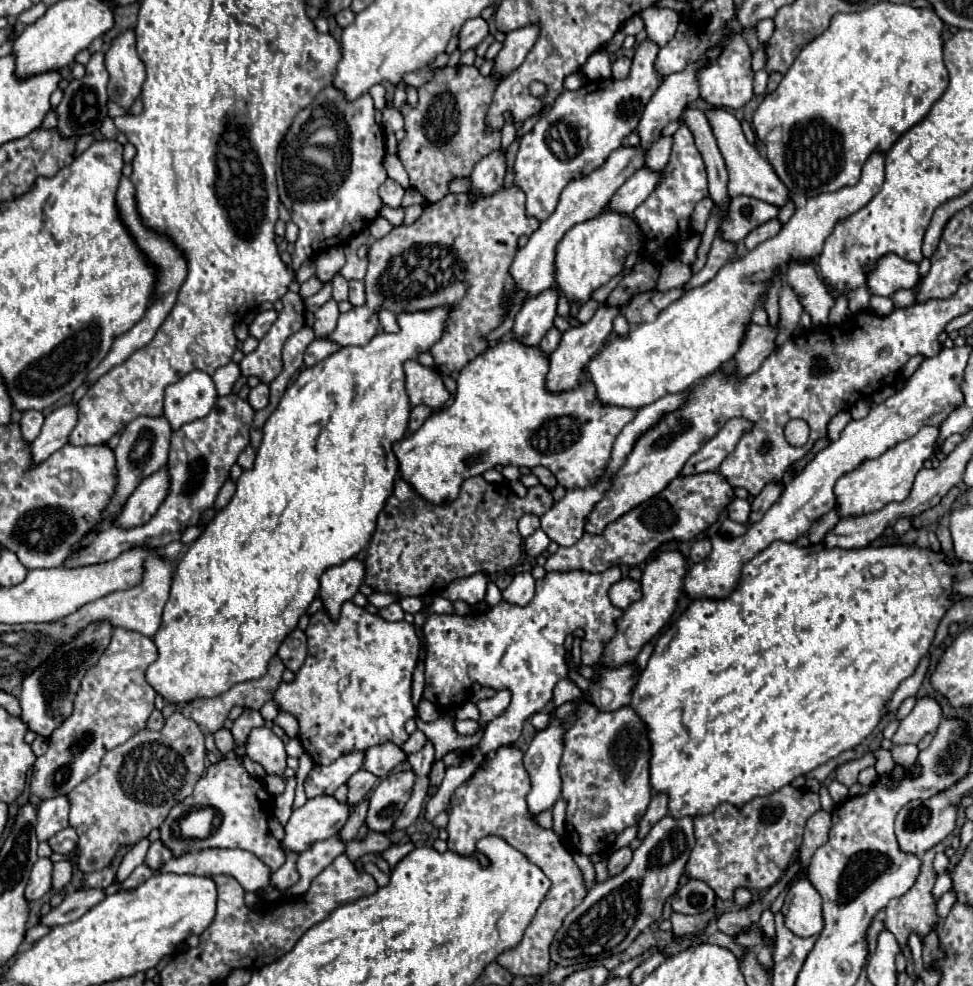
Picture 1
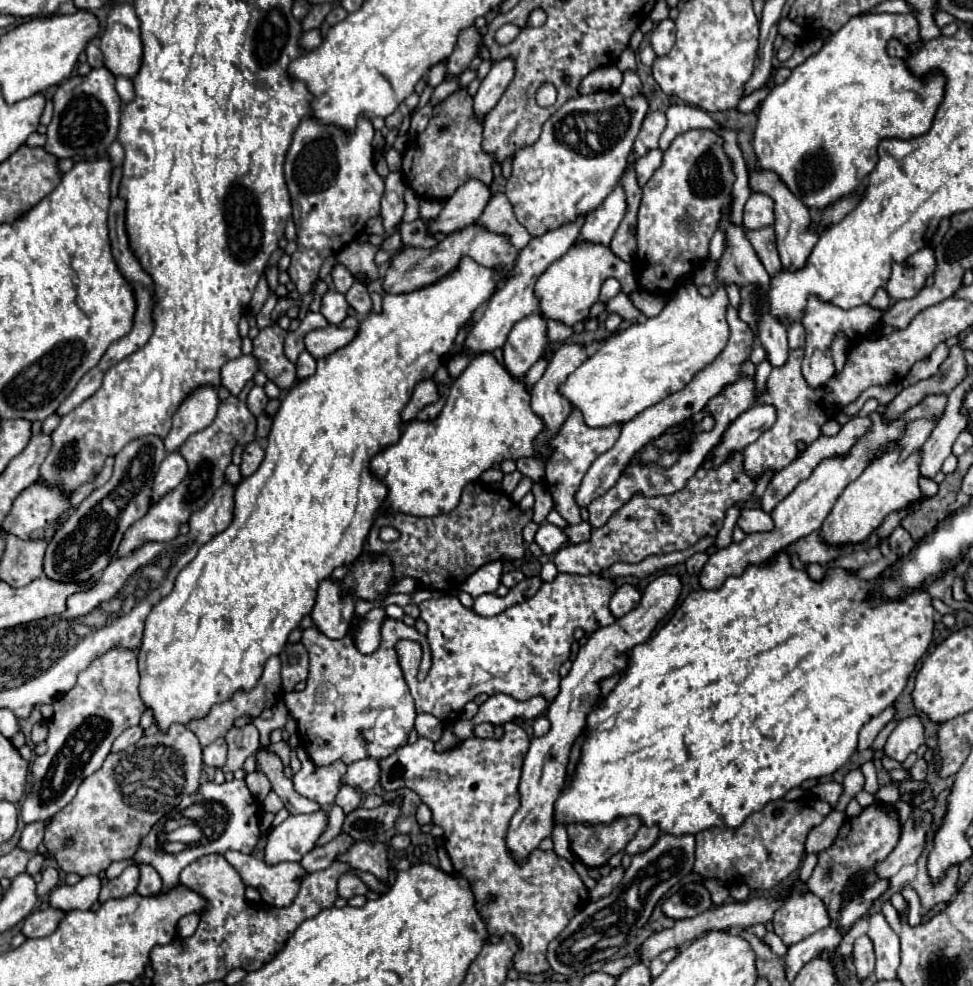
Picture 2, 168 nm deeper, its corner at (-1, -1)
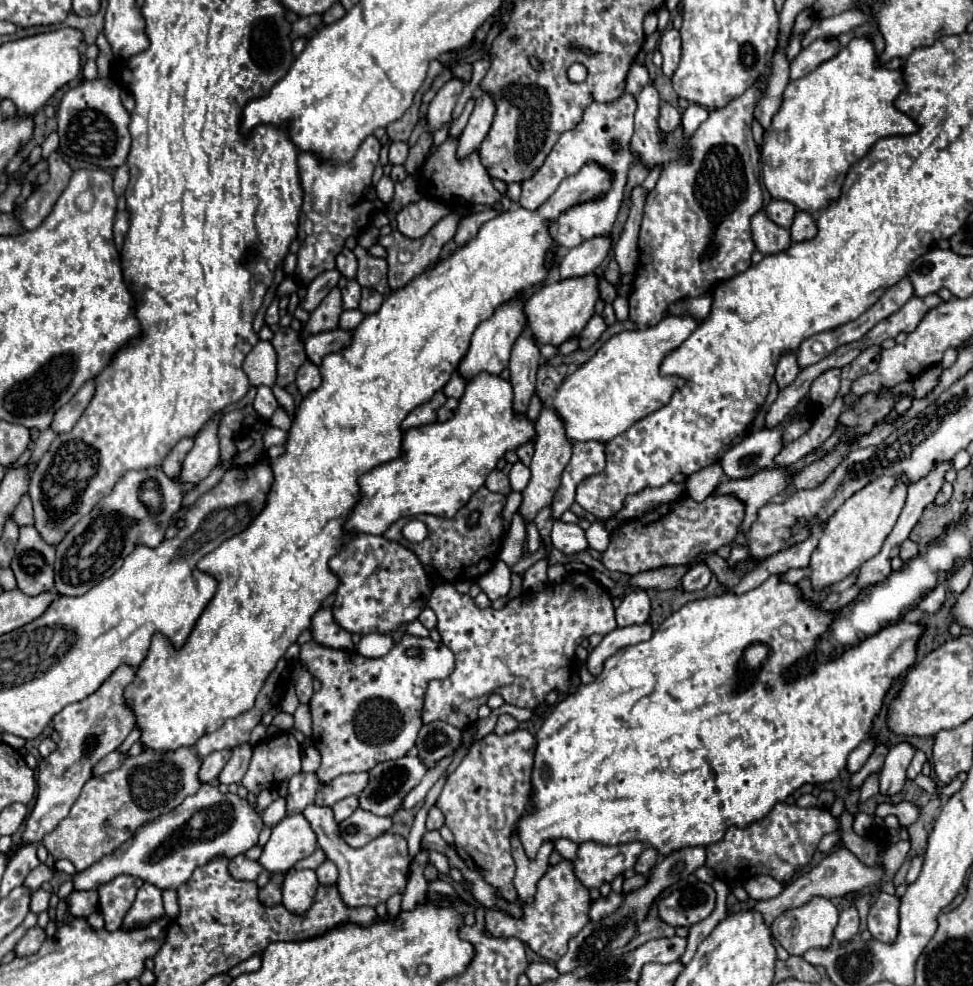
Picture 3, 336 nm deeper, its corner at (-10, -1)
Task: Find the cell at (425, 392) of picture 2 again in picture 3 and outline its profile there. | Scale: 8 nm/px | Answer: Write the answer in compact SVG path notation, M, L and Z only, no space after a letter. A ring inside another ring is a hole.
M439 391L433 395L433 399L429 403L423 403L419 407L415 407L401 423L401 429L407 431L411 427L421 427L421 425L429 425L429 423L435 423L437 421L437 411L439 407L445 403L445 395Z

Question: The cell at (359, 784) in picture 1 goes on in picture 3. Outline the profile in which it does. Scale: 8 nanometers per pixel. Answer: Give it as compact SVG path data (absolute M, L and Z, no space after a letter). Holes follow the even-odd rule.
M351 795L351 797L347 797L347 799L341 799L339 803L335 803L335 805L333 805L335 821L339 823L339 821L347 819L347 815L351 815L357 807L359 807L359 801L357 801L357 797L355 797L355 795Z

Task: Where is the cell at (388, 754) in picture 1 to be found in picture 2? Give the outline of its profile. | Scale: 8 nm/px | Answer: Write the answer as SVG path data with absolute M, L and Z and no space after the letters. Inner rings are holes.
M374 757L354 761L342 779L342 783L360 787L362 793L368 793L378 781L380 781L380 765L378 765L378 759Z

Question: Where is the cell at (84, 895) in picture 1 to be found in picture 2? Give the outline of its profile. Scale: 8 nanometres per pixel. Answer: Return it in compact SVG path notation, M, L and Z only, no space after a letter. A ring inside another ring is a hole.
M44 909L44 911L34 911L32 915L26 917L24 921L24 927L22 927L22 933L28 937L28 939L34 939L34 937L46 937L50 933L54 933L60 925L60 921L66 917L66 911L60 911L60 909Z

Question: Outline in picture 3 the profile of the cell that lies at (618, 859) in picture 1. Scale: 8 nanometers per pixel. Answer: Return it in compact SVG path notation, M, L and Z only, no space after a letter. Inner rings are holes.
M609 893L609 897L601 897L599 901L595 901L591 905L591 911L589 911L589 919L591 923L599 923L603 917L609 917L617 907L621 905L621 895L617 893Z

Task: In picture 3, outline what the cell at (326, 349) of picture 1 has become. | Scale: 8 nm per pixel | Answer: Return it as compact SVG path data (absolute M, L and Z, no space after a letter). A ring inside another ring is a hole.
M305 361L299 371L297 371L297 379L295 379L297 387L299 387L299 393L305 397L309 391L317 389L321 385L321 375L319 375L319 369L311 363L311 361Z

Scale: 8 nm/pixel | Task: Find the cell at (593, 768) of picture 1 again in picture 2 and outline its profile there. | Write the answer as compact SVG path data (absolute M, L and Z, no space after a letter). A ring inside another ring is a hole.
M638 815L618 817L608 825L570 823L570 847L574 851L576 845L576 857L586 867L602 867L614 853L622 851L628 845L628 841L634 837L640 825L642 821Z

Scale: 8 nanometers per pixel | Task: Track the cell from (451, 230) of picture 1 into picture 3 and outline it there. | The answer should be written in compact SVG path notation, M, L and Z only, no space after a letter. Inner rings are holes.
M343 329L323 331L323 333L317 333L317 335L309 335L305 339L307 359L319 367L321 365L321 359L325 355L335 353L335 351L341 351L343 347L347 347L349 339L351 339L351 333L349 331L343 331Z

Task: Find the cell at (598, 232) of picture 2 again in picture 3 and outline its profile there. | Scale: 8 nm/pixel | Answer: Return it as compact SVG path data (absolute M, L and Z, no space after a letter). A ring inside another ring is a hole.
M611 237L591 239L591 243L583 243L575 249L569 249L559 263L561 279L591 275L599 267L599 263L607 257L609 247L611 247Z

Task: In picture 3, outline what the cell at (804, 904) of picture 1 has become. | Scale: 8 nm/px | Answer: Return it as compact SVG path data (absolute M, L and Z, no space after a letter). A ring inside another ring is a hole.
M813 897L811 901L807 901L801 907L783 911L783 915L779 915L773 925L771 925L771 933L773 937L787 949L789 955L803 955L809 949L827 949L833 945L833 931L839 919L839 911L837 907L825 899L825 897Z

